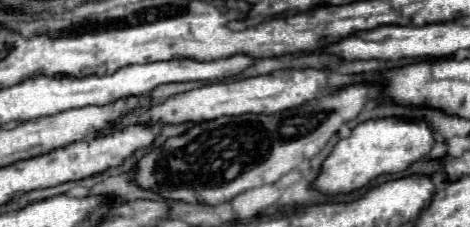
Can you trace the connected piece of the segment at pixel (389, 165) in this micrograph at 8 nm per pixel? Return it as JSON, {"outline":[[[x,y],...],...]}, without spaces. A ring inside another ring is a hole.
{"outline":[[[374,119],[360,123],[352,129],[350,137],[340,139],[332,153],[324,159],[320,173],[310,183],[312,189],[324,195],[352,193],[366,187],[372,179],[388,173],[406,171],[412,163],[420,161],[434,145],[432,129],[424,121],[402,121],[402,119]]]}

